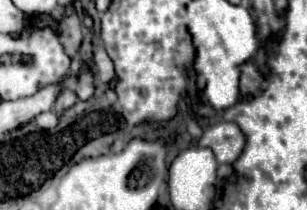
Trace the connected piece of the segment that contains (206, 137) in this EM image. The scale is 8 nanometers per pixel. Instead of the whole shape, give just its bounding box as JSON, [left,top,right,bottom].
[198,120,244,164]

